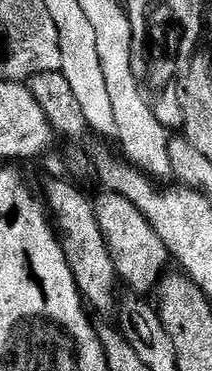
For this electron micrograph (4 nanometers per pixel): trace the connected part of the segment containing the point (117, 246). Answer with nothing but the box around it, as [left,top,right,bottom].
[94,192,170,296]

